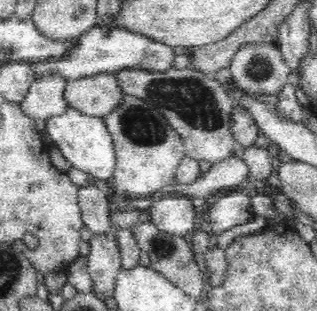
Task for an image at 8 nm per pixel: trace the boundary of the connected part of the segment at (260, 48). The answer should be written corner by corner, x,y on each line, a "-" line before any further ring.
276,42
239,46
228,67
233,82
253,95
278,95
290,74

